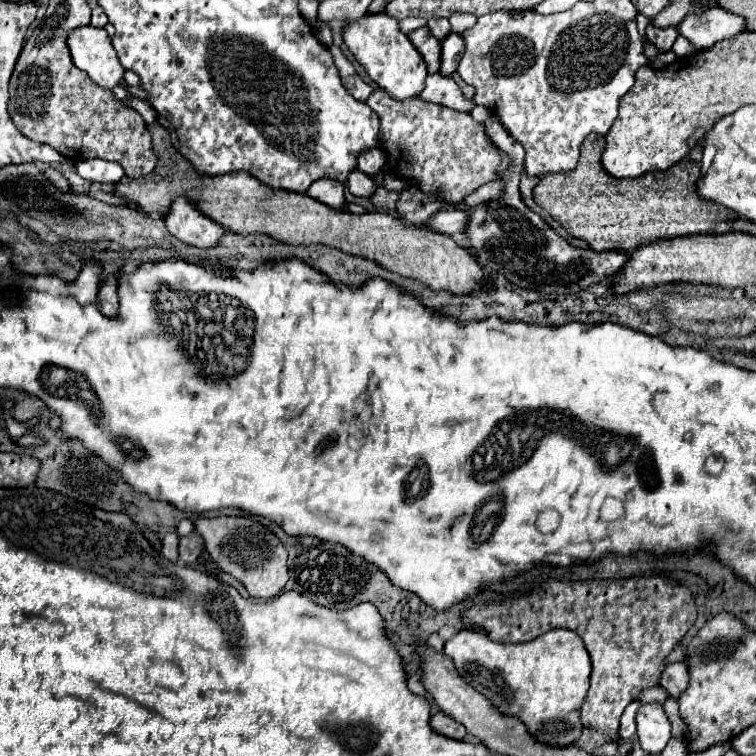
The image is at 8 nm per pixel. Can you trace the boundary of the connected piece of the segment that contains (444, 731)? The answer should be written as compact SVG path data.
M436 713L432 719L430 719L430 727L440 733L440 735L446 735L446 737L452 737L452 739L462 739L466 735L466 729L454 721L450 715L446 713Z

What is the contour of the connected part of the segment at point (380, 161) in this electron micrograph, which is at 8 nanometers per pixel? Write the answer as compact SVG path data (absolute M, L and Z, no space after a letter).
M374 149L374 151L366 151L358 157L358 165L360 165L360 171L366 173L366 175L376 175L382 165L384 165L384 157L380 149Z

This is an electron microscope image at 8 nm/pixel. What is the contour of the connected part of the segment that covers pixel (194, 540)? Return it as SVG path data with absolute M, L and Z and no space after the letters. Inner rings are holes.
M192 531L190 535L180 537L180 547L178 547L180 559L178 561L184 563L184 565L190 565L190 563L194 563L200 557L202 549L204 549L204 541L202 541L200 533Z

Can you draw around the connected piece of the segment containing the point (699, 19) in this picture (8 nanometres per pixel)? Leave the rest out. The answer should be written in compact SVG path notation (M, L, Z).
M710 9L690 13L678 23L678 33L686 37L696 49L708 49L722 39L730 39L744 31L744 19L724 9Z

